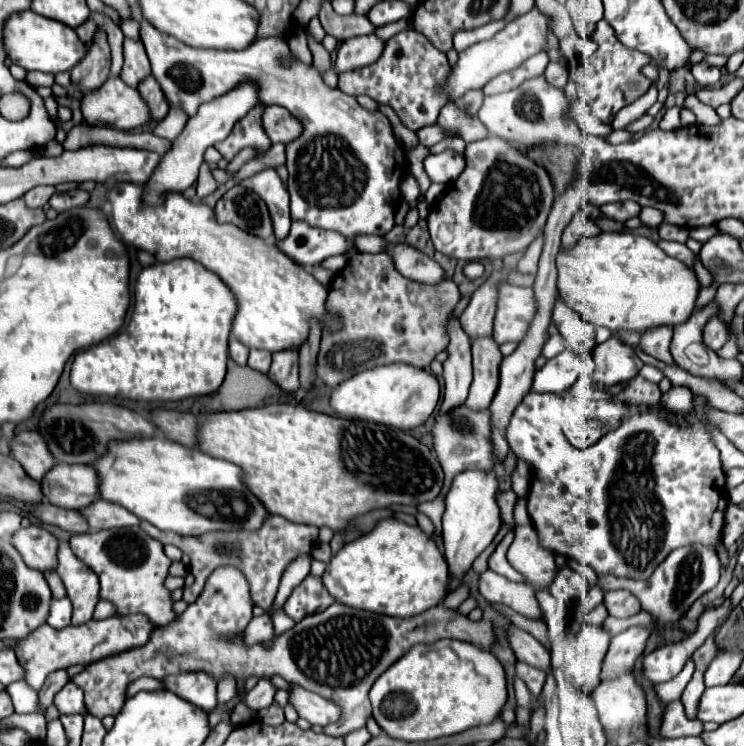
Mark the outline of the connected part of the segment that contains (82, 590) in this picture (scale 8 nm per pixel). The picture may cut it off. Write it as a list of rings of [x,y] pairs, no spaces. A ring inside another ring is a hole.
[[[67,541],[59,543],[57,573],[67,587],[67,597],[73,603],[73,625],[87,623],[99,601],[99,579],[85,563],[81,563]]]

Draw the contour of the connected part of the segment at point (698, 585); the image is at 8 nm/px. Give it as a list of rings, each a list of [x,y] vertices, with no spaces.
[[[693,545],[669,553],[667,559],[653,571],[649,579],[635,581],[635,579],[619,579],[615,575],[603,575],[599,587],[603,591],[629,589],[641,601],[645,611],[655,619],[657,625],[673,625],[687,613],[687,609],[693,605],[695,599],[699,599],[703,593],[707,593],[717,585],[719,571],[721,571],[721,563],[717,555],[713,555],[713,551],[709,551],[707,547]]]

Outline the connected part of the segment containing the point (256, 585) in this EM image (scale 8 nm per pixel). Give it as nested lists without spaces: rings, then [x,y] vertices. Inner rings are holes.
[[[267,515],[263,525],[257,531],[211,531],[211,533],[203,533],[199,537],[189,537],[189,535],[177,535],[177,533],[165,533],[159,531],[157,527],[153,527],[147,521],[141,521],[139,527],[149,533],[153,539],[161,541],[161,543],[171,543],[175,547],[179,547],[185,555],[189,555],[191,565],[189,571],[195,577],[195,583],[191,587],[185,587],[183,591],[183,599],[187,603],[193,603],[199,595],[201,589],[207,581],[207,577],[217,569],[217,567],[225,567],[231,565],[235,569],[239,569],[251,589],[251,599],[255,605],[263,607],[265,611],[273,605],[273,599],[277,595],[277,587],[281,581],[281,575],[285,571],[285,567],[301,553],[311,553],[313,543],[317,541],[317,527],[311,525],[297,525],[297,523],[289,523],[287,519],[281,519],[277,515]]]

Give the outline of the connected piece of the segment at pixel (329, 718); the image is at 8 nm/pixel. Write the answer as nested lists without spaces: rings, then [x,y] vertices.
[[[291,685],[289,705],[295,707],[295,711],[301,719],[307,719],[311,725],[319,725],[319,727],[335,723],[341,715],[339,707],[333,701],[327,701],[321,695],[307,691],[299,685]]]

